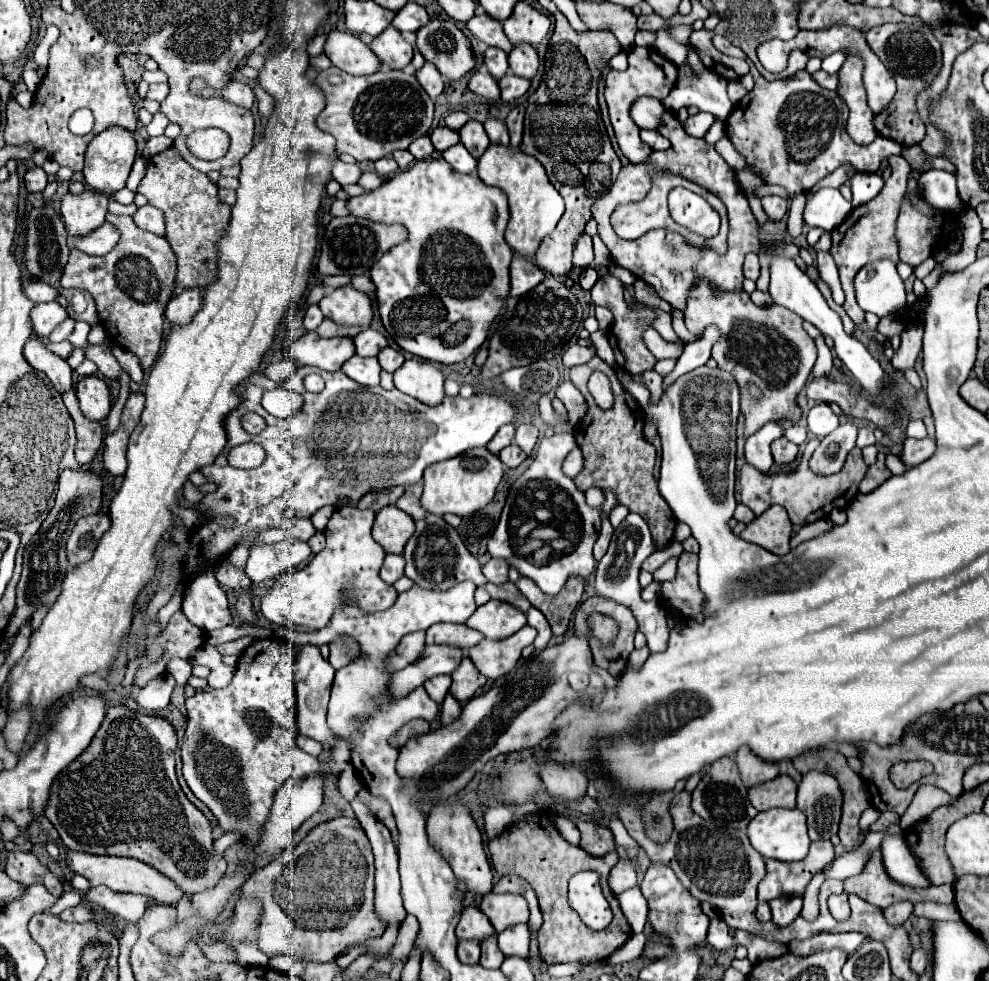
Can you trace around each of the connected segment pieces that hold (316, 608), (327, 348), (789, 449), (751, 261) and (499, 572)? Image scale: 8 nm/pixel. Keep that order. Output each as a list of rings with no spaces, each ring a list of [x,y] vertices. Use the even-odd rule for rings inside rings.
[[[343,506],[335,510],[325,528],[325,550],[315,554],[305,568],[283,574],[275,580],[275,584],[261,598],[261,614],[277,626],[305,626],[309,630],[321,630],[329,624],[335,606],[339,604],[357,604],[365,614],[377,612],[377,606],[391,606],[397,600],[397,590],[379,578],[385,552],[371,538],[373,520],[373,510],[359,510],[357,506]],[[335,600],[339,602],[333,604]]]
[[[307,332],[293,342],[293,358],[303,366],[317,366],[327,372],[341,370],[343,362],[355,354],[351,338],[321,338]]]
[[[785,436],[771,444],[771,454],[775,458],[775,464],[789,464],[789,462],[793,462],[797,458],[797,452],[799,452],[799,446],[789,442]]]
[[[747,254],[745,256],[743,274],[745,274],[745,278],[751,278],[751,280],[759,278],[759,260],[757,260],[757,254]]]
[[[491,558],[491,560],[483,566],[483,574],[485,574],[485,578],[487,578],[491,584],[505,584],[505,582],[509,582],[507,570],[509,570],[509,566],[507,566],[507,562],[501,560],[501,558]]]

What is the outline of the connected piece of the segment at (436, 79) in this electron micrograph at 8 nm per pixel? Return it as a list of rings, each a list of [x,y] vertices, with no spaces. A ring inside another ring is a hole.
[[[425,62],[425,66],[417,70],[417,80],[433,100],[443,92],[443,76],[431,62]]]

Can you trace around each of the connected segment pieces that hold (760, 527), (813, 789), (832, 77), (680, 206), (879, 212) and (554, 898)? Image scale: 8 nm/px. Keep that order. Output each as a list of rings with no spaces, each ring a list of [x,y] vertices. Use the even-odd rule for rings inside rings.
[[[771,506],[767,512],[763,512],[753,522],[749,522],[739,536],[747,542],[763,546],[765,550],[777,556],[783,556],[789,552],[791,532],[793,532],[793,526],[785,508]]]
[[[807,772],[799,784],[797,808],[807,816],[811,840],[829,840],[837,834],[843,794],[837,780],[827,772]]]
[[[817,70],[817,72],[813,72],[811,76],[813,76],[813,80],[815,80],[819,86],[823,86],[823,88],[827,88],[827,90],[837,90],[837,86],[839,86],[837,74],[823,74],[823,70]]]
[[[673,188],[669,192],[669,212],[677,224],[703,238],[713,238],[719,232],[719,214],[687,188]]]
[[[889,156],[887,162],[891,166],[891,178],[885,182],[883,190],[871,202],[853,208],[851,216],[847,216],[847,220],[843,220],[843,224],[835,230],[835,234],[841,238],[839,240],[835,238],[837,244],[833,244],[833,248],[831,248],[831,256],[839,268],[839,280],[841,280],[843,292],[845,292],[845,304],[843,306],[845,306],[845,312],[849,314],[849,318],[857,326],[865,322],[865,312],[853,300],[855,274],[867,262],[875,262],[875,260],[883,260],[883,258],[891,258],[891,262],[899,262],[897,242],[895,242],[895,220],[899,216],[899,208],[901,208],[901,202],[903,202],[905,192],[907,192],[907,176],[911,172],[911,166],[907,164],[907,160],[903,156]]]
[[[539,812],[527,818],[523,824],[509,826],[499,838],[489,842],[491,850],[491,862],[493,868],[497,870],[499,876],[505,874],[517,874],[525,878],[531,888],[537,894],[541,912],[543,912],[543,926],[539,930],[539,950],[541,958],[549,964],[559,964],[559,962],[593,962],[593,960],[603,960],[605,956],[611,956],[617,948],[621,948],[627,938],[631,936],[631,926],[627,924],[617,898],[611,894],[607,886],[607,876],[609,870],[617,864],[619,856],[615,852],[595,858],[579,846],[569,846],[569,842],[563,840],[563,836],[553,828],[553,822],[549,820],[549,812]],[[581,870],[595,870],[601,876],[601,890],[613,910],[613,920],[605,930],[591,930],[583,922],[579,922],[579,914],[569,906],[567,902],[567,882],[571,874],[581,872]]]

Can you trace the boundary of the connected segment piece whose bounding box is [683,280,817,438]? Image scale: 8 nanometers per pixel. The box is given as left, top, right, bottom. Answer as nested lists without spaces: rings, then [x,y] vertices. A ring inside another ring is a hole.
[[[699,280],[699,284],[691,286],[689,298],[687,298],[687,306],[685,306],[685,324],[687,330],[695,336],[703,336],[707,326],[717,326],[721,336],[719,340],[713,344],[713,358],[717,360],[721,370],[727,370],[735,376],[735,382],[739,384],[741,390],[741,414],[745,416],[745,438],[749,438],[751,434],[755,434],[763,424],[777,420],[777,422],[797,422],[797,404],[795,398],[799,394],[799,390],[805,386],[811,368],[817,360],[817,348],[813,338],[803,330],[803,320],[799,316],[795,316],[791,310],[771,304],[771,306],[755,306],[749,298],[747,292],[739,290],[739,292],[719,292],[715,290],[711,284],[707,284],[707,280]],[[747,382],[753,382],[761,388],[763,398],[761,400],[753,400],[749,396],[747,390]]]

